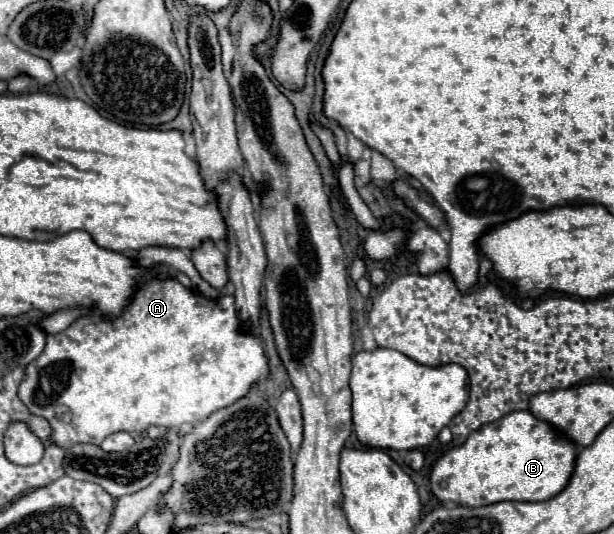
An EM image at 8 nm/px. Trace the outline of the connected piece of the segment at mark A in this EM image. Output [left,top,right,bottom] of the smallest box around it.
[18,279,268,449]

